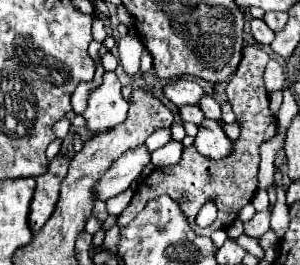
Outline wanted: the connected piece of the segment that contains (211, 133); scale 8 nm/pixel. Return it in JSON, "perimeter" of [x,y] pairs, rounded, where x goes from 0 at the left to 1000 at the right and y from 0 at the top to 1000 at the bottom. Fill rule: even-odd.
{"perimeter":[[[680,449],[680,464],[667,472],[667,502],[653,509],[647,547],[667,585],[700,592],[707,608],[753,600],[780,562],[767,525],[740,494],[740,472],[727,457],[700,457],[700,449]]]}

